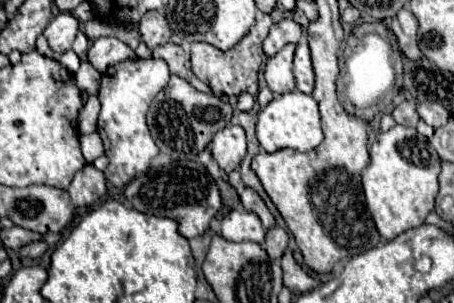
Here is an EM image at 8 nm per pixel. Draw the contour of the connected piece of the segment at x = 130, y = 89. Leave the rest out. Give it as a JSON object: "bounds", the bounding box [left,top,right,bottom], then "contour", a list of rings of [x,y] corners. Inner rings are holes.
{"bounds":[97,58,169,188],"contour":[[[155,58],[123,60],[123,62],[109,66],[103,72],[101,86],[99,86],[101,114],[99,114],[97,132],[103,138],[105,156],[109,158],[109,166],[105,168],[103,174],[115,188],[123,188],[137,174],[147,172],[151,160],[159,154],[159,148],[155,146],[149,134],[149,128],[145,124],[145,114],[147,114],[151,100],[167,84],[167,80],[169,80],[167,62],[155,60]]]}

